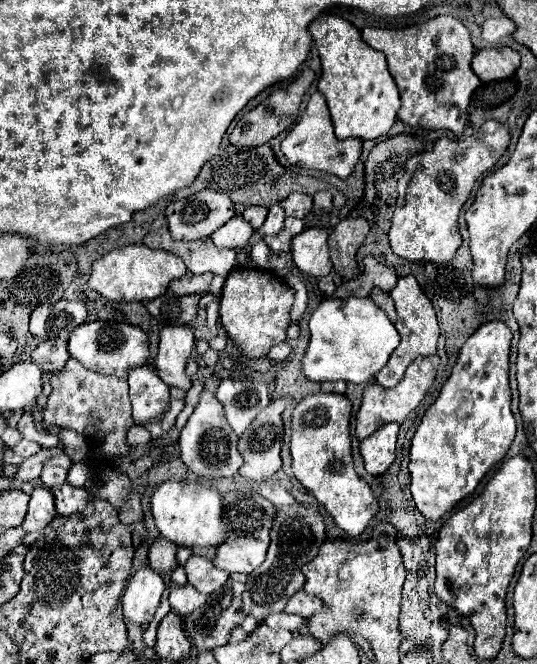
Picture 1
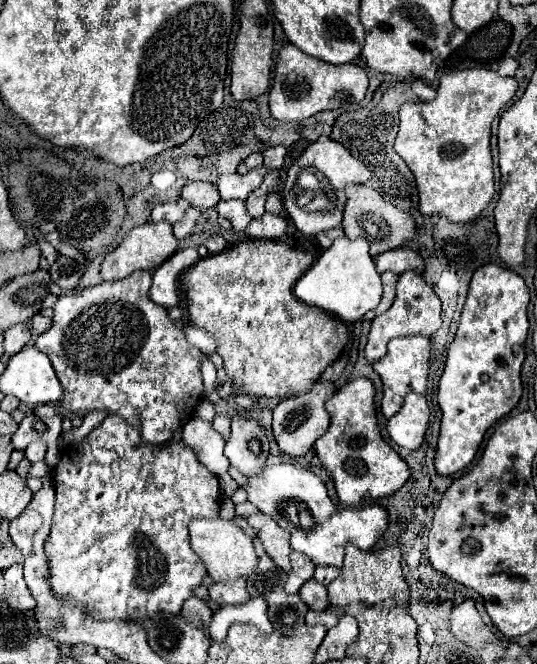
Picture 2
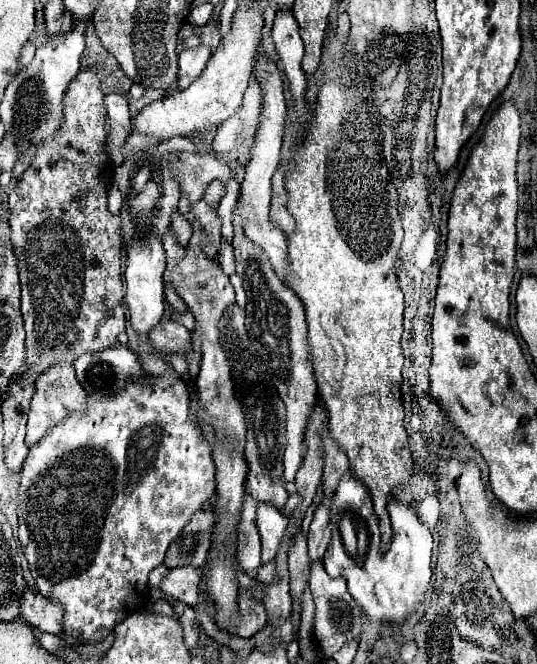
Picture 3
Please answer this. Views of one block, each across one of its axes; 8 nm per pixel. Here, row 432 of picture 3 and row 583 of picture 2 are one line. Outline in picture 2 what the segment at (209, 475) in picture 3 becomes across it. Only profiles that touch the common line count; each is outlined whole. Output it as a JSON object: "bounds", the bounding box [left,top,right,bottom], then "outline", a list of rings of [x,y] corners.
{"bounds":[44,414,220,620],"outline":[[[110,414],[82,442],[68,446],[66,452],[62,450],[60,462],[54,466],[52,482],[56,488],[56,512],[52,530],[48,534],[48,540],[44,542],[44,554],[48,556],[48,586],[52,588],[52,592],[56,592],[56,596],[60,596],[62,600],[76,600],[76,604],[86,608],[86,612],[96,620],[142,620],[156,616],[176,616],[182,604],[194,596],[194,588],[198,588],[206,576],[204,562],[190,548],[188,524],[192,522],[192,518],[218,518],[220,508],[218,476],[208,472],[198,462],[196,454],[190,448],[178,442],[172,442],[170,446],[146,446],[140,438],[138,428],[130,426],[120,416]]]}

